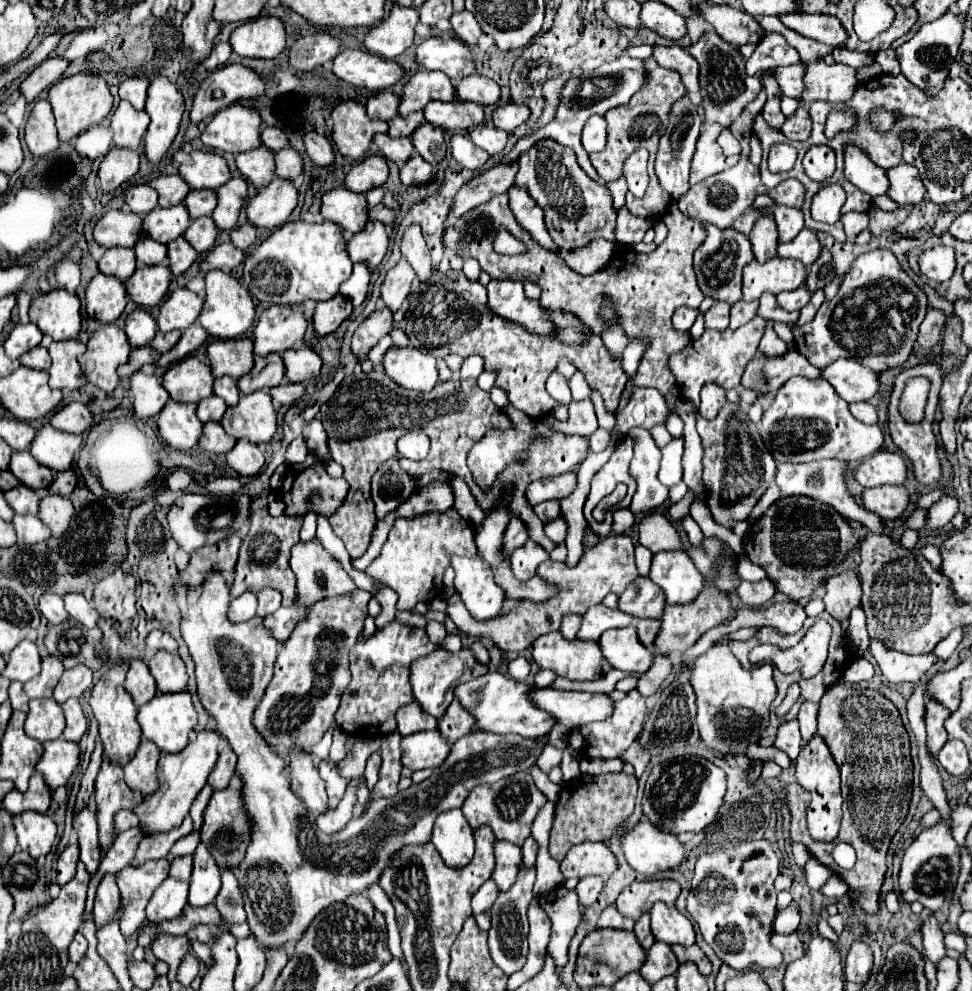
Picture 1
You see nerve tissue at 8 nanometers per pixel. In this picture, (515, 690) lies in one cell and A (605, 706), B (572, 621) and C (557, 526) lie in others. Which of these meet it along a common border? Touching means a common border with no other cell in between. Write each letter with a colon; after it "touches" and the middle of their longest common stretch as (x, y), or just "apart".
A: touches (538, 707)
B: apart
C: apart

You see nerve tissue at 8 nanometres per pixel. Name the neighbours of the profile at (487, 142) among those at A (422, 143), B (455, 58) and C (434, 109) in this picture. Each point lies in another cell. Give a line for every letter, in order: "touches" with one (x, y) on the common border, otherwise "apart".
A: apart
B: apart
C: touches (474, 126)

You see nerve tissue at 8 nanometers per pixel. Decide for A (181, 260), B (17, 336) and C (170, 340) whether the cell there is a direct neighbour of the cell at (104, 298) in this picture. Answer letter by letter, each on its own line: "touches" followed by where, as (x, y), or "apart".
A: apart
B: apart
C: apart

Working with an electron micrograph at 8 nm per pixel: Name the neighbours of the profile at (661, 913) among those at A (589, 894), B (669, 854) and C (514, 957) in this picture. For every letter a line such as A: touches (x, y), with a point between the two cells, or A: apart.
A: apart
B: apart
C: apart

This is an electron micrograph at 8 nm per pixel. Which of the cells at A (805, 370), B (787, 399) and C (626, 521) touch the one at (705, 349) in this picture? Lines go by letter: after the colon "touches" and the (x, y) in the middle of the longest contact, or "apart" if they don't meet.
A: touches (745, 367)
B: apart
C: apart

